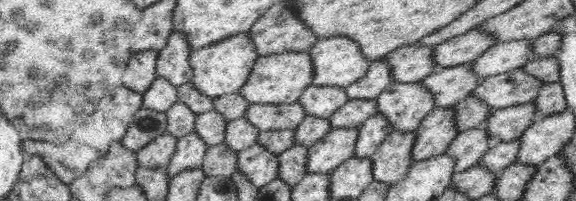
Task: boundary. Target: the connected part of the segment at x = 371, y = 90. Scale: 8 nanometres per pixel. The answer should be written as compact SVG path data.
M385 59L372 61L368 71L349 86L344 86L349 99L375 99L391 83L391 65Z

